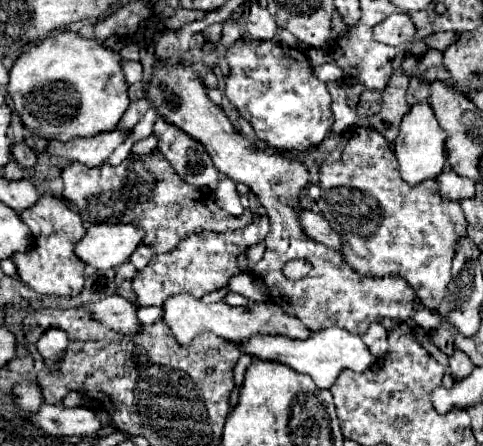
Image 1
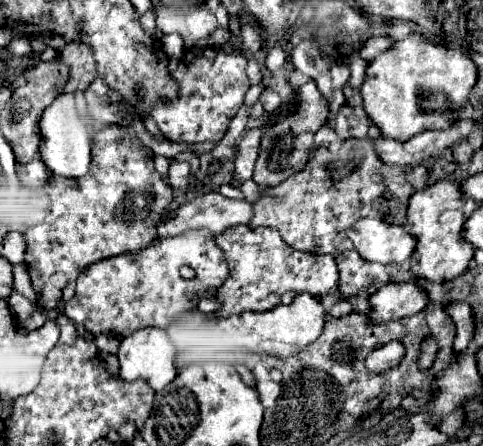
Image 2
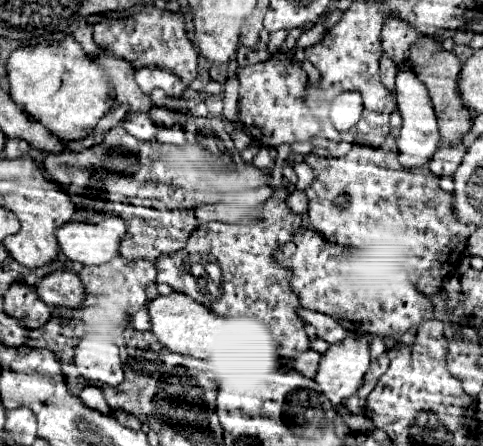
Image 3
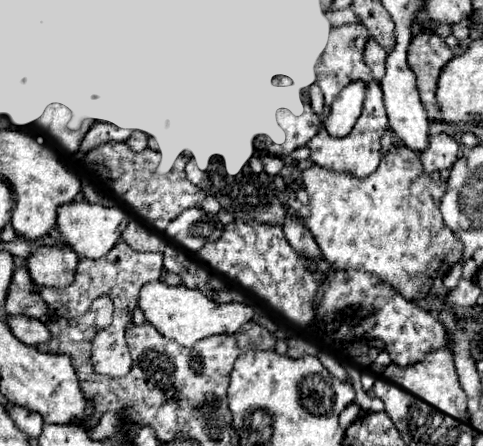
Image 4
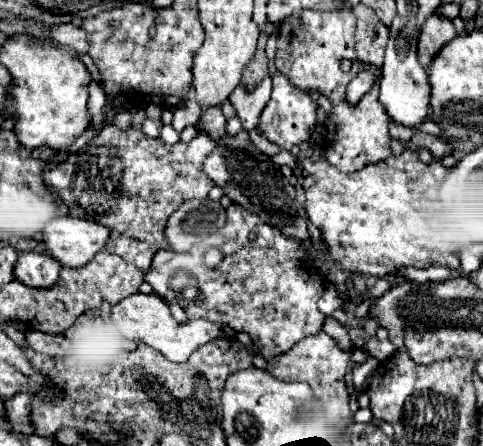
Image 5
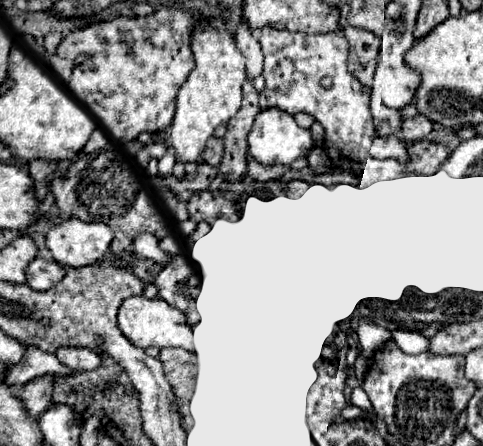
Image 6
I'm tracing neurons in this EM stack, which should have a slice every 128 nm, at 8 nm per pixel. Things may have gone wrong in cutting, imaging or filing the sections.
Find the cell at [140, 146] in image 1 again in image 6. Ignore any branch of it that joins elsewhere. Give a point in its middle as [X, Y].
[214, 153]

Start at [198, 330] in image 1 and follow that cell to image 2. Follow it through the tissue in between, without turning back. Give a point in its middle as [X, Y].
[283, 332]

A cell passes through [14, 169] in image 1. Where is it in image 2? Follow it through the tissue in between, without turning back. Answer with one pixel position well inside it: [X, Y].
[480, 162]

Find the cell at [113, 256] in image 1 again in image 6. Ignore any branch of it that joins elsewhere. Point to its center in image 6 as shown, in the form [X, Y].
[75, 243]

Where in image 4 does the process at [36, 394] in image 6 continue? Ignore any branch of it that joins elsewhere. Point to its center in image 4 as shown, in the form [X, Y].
[31, 422]

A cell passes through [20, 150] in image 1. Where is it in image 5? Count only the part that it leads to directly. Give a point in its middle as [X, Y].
[6, 141]

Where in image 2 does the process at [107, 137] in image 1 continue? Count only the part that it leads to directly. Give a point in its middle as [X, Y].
[428, 144]

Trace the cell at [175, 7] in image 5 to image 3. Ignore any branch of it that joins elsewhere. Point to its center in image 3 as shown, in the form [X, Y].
[153, 37]

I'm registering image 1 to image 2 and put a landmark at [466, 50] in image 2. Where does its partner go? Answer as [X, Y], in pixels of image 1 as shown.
[16, 50]

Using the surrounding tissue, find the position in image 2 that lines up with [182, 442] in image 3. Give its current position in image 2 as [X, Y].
[300, 442]

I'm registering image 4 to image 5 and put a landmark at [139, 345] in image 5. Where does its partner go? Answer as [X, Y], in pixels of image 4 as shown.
[146, 335]

